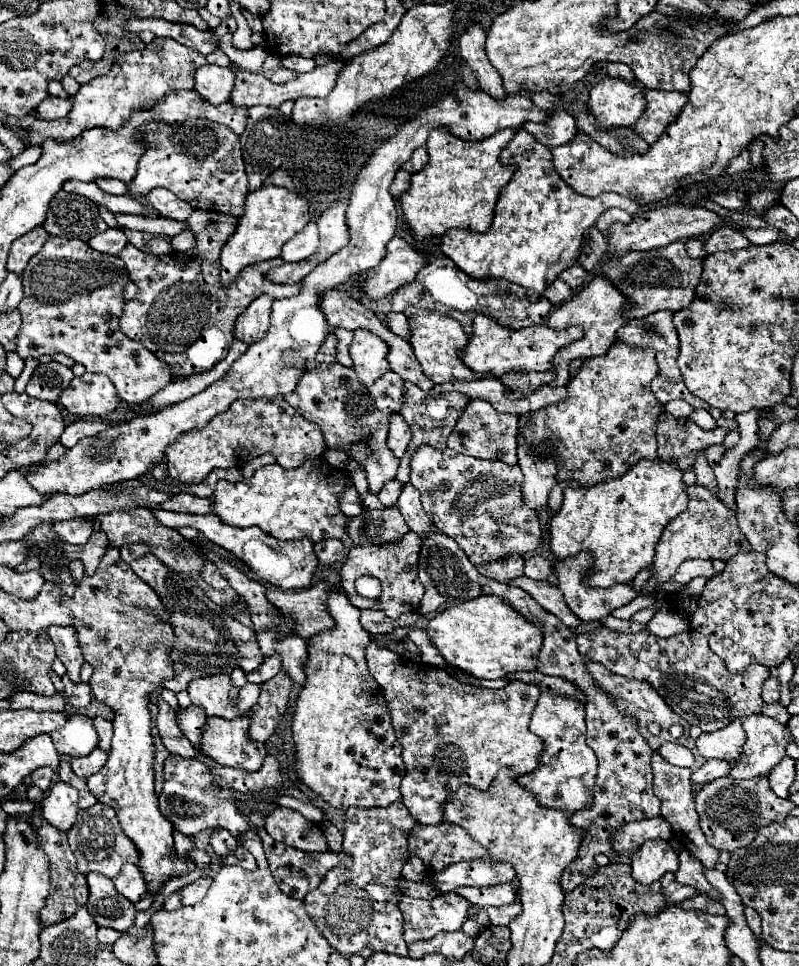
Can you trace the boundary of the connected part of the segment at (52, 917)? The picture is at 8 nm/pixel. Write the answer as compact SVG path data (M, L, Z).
M44 823L42 827L38 827L36 833L38 833L38 845L50 861L50 893L46 897L46 905L40 911L40 925L50 927L54 923L60 923L60 921L72 917L80 907L86 905L88 883L86 883L86 877L82 873L78 873L78 869L76 869L76 857L68 845L64 831L56 829L50 823Z

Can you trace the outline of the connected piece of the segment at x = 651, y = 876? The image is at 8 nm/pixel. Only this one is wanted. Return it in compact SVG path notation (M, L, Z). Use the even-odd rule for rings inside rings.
M664 839L646 841L636 849L632 855L632 877L638 883L652 885L656 883L664 873L676 873L678 871L678 855Z

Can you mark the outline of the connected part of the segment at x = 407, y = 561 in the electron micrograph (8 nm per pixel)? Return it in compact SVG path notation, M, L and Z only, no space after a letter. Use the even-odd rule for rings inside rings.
M408 531L402 539L384 545L354 545L340 571L342 589L346 589L350 603L358 609L380 609L392 619L408 611L418 611L420 599L424 595L424 585L418 579L418 549L420 549L420 537L414 531ZM360 575L376 577L382 583L382 595L376 599L358 595L354 589L354 581Z

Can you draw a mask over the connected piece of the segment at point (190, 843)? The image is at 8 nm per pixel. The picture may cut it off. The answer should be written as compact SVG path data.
M174 829L174 843L176 843L176 855L178 855L178 859L188 865L188 873L196 871L196 869L198 869L196 863L188 857L188 853L190 853L190 851L194 849L194 845L196 845L196 839L194 839L194 837L186 837L184 833L180 833L178 829Z

